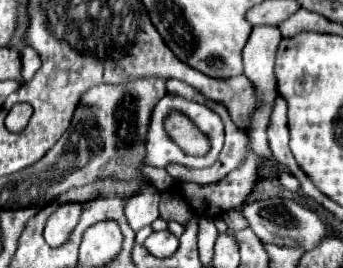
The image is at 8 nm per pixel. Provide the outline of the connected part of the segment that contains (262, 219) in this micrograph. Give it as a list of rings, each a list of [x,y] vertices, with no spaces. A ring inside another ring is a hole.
[[[272,197],[272,199],[266,199],[266,201],[254,201],[254,203],[242,205],[238,211],[248,221],[248,227],[266,243],[278,243],[278,245],[288,245],[288,247],[304,247],[308,251],[308,249],[316,247],[320,243],[320,239],[326,235],[326,227],[318,219],[318,215],[312,213],[310,209],[300,207],[292,199]]]

